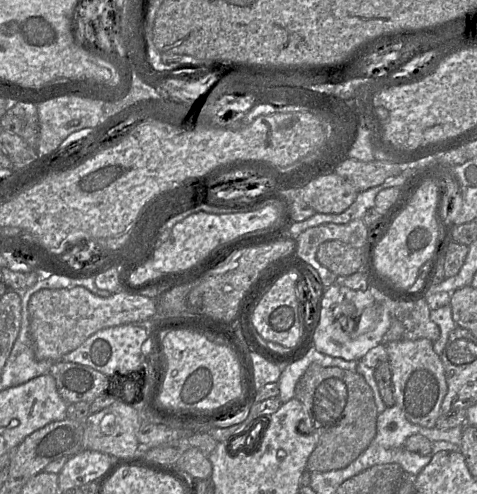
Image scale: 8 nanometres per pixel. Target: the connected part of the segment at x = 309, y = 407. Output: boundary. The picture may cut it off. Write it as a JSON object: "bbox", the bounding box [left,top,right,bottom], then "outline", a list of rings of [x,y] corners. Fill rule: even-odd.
{"bbox":[294,363,379,472],"outline":[[[312,363],[296,383],[294,397],[301,402],[318,433],[318,442],[306,464],[310,472],[347,467],[366,450],[376,435],[379,413],[373,391],[357,371]]]}

